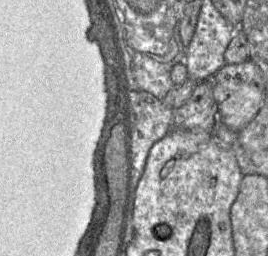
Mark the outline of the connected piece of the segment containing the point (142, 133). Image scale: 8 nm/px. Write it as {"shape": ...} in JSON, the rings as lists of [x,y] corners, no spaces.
{"shape":[[[130,90],[133,177],[129,211],[133,218],[136,189],[152,146],[174,128],[174,109],[146,91]]]}

